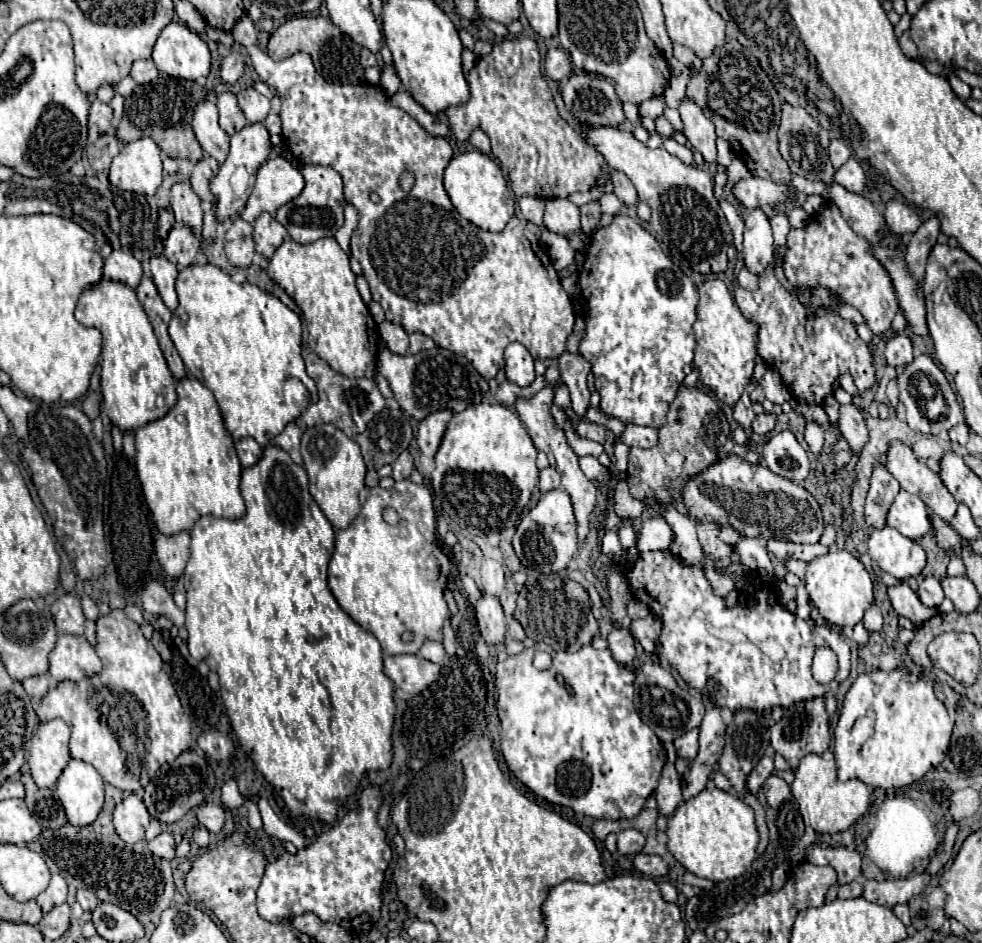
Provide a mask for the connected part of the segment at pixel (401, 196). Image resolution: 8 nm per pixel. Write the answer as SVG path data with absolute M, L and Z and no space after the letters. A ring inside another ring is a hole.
M244 14L240 18L240 22L234 26L232 30L232 36L236 42L240 42L242 46L246 46L250 58L252 58L252 66L254 70L258 72L260 80L266 82L268 86L272 86L280 100L282 100L282 112L280 112L280 118L282 118L282 136L284 136L284 142L288 144L290 152L296 156L298 152L298 158L302 160L302 164L314 164L314 166L332 166L344 180L344 198L348 202L352 202L356 208L358 208L358 214L360 214L360 220L358 220L358 228L354 230L354 236L352 236L352 242L350 242L350 248L352 248L352 256L362 264L362 270L366 270L366 280L370 284L370 292L372 292L372 298L376 302L380 302L384 314L386 314L386 320L390 322L400 322L400 326L404 326L404 330L408 334L412 332L422 332L430 338L434 338L434 342L446 350L452 350L456 354L462 354L466 356L472 366L486 378L494 378L498 374L498 370L504 366L504 348L510 344L510 342L520 342L528 348L528 352L532 354L532 358L540 358L540 360L548 360L548 358L558 358L564 350L566 350L566 338L570 336L572 328L574 328L574 310L572 310L572 304L570 304L570 298L568 294L564 292L560 280L558 280L558 274L552 266L552 260L546 262L542 260L530 246L530 240L524 236L524 224L514 216L508 226L498 232L498 234L492 234L492 232L486 232L486 230L480 230L476 228L472 222L468 222L466 218L462 218L456 208L452 206L446 190L444 190L444 184L442 184L442 174L444 174L444 168L448 166L448 162L452 160L452 146L448 144L448 140L442 140L442 138L436 138L436 136L430 136L412 116L404 114L404 110L396 108L390 104L388 96L384 94L382 88L378 86L372 86L372 84L348 84L348 86L338 86L338 84L328 84L312 66L312 60L310 60L310 54L304 54L304 52L296 52L294 56L286 58L286 60L272 60L268 54L264 54L260 48L258 48L258 40L256 40L256 28L254 28L254 22L248 18L248 14ZM402 172L412 172L414 174L414 186L410 192L404 192L400 186L398 186L398 174ZM370 192L376 192L380 196L380 202L374 204L370 200Z

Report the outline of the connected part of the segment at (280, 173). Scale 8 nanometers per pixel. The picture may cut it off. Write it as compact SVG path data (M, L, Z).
M278 156L266 160L258 170L256 186L240 218L254 224L254 220L262 212L274 214L282 204L296 198L302 192L302 188L304 188L302 172L294 168L286 158Z

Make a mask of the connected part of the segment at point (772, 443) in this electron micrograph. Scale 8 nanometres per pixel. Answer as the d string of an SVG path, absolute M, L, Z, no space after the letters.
M790 430L774 434L762 448L766 466L796 484L802 484L810 472L810 460L806 450L798 444L796 436Z

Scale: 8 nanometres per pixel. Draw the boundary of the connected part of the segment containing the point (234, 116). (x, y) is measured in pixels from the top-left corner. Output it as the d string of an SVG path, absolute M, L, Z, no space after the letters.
M228 90L222 92L218 96L216 104L218 104L218 110L220 110L220 126L228 136L236 134L238 130L242 130L246 126L246 118L244 118L244 114L238 106L238 100L232 92L228 92Z

